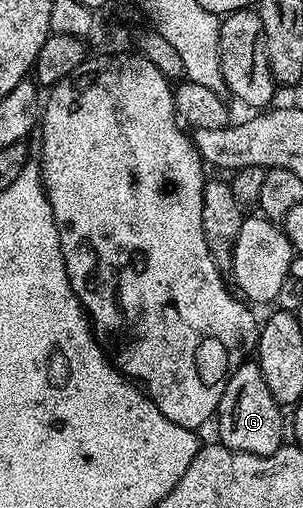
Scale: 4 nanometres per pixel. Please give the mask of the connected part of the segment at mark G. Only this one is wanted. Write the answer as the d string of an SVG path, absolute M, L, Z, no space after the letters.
M255 362L239 364L225 379L222 398L216 407L214 425L219 443L235 452L269 456L278 451L286 440L286 416L282 406L274 402L274 394L266 387L266 378Z

